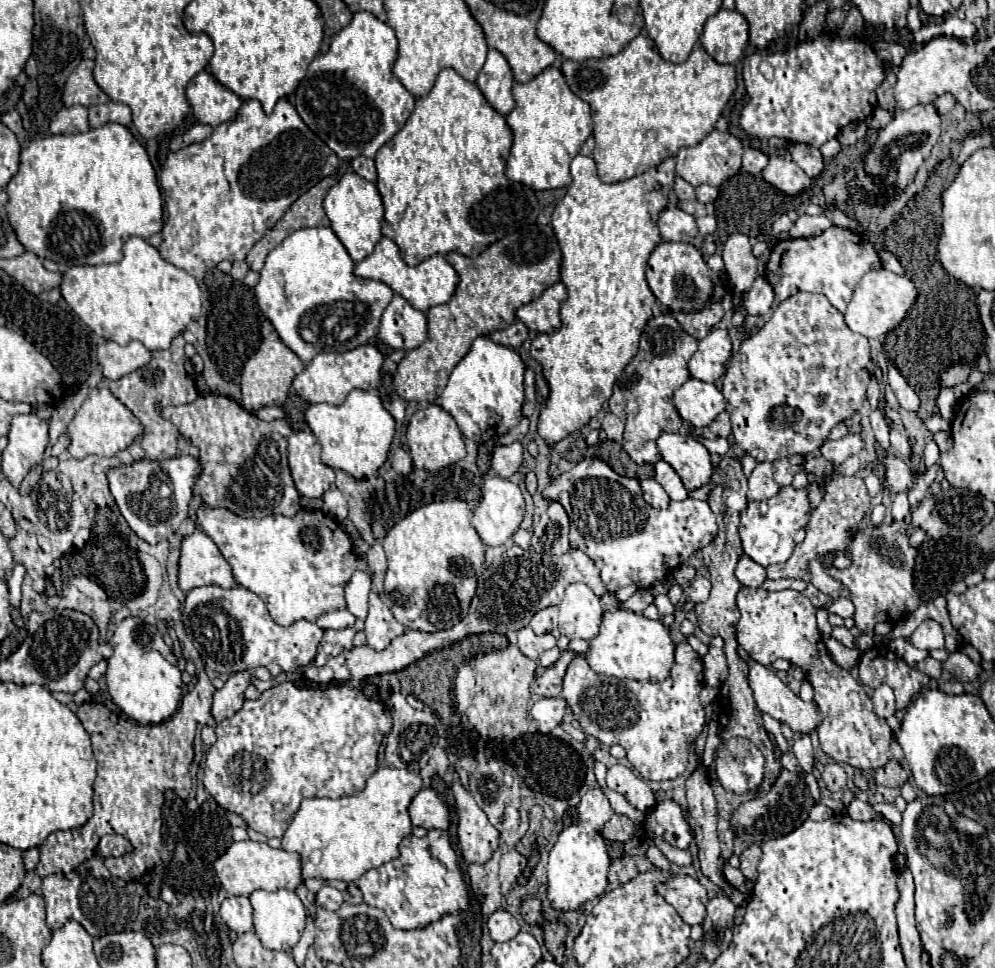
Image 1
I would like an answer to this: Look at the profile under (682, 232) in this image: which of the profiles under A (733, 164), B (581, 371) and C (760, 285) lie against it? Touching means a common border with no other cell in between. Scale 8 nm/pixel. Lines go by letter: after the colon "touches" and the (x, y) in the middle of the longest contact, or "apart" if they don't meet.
A: apart
B: touches (658, 225)
C: apart

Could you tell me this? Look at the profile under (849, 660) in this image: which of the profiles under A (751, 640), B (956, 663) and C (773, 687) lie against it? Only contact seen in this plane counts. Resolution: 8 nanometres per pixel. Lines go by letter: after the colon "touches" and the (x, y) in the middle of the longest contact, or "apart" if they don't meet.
A: touches (832, 658)
B: apart
C: apart

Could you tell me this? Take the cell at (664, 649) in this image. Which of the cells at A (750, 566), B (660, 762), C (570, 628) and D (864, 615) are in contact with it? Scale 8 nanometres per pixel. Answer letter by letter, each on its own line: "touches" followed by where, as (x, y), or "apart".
A: apart
B: touches (633, 678)
C: touches (599, 625)
D: apart

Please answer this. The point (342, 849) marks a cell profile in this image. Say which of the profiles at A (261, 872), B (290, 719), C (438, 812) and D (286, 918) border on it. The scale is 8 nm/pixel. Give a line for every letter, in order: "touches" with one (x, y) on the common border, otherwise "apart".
A: touches (301, 859)
B: touches (329, 798)
C: touches (409, 806)
D: apart

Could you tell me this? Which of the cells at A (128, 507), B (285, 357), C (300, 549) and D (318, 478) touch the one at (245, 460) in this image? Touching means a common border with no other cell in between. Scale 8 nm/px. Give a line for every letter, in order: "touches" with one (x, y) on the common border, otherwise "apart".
A: touches (196, 475)
B: touches (244, 407)
C: touches (249, 517)
D: touches (288, 466)

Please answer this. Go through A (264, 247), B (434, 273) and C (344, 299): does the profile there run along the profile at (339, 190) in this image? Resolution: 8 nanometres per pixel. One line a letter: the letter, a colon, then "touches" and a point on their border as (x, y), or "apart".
A: touches (324, 199)
B: touches (371, 252)
C: touches (342, 244)

